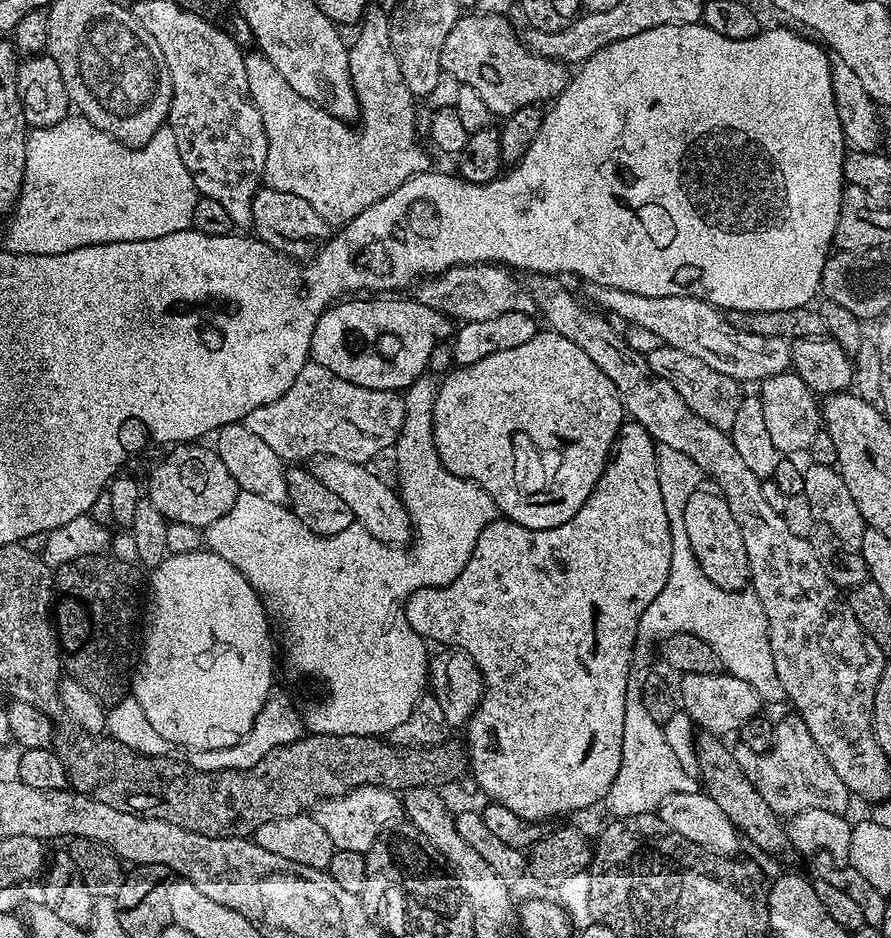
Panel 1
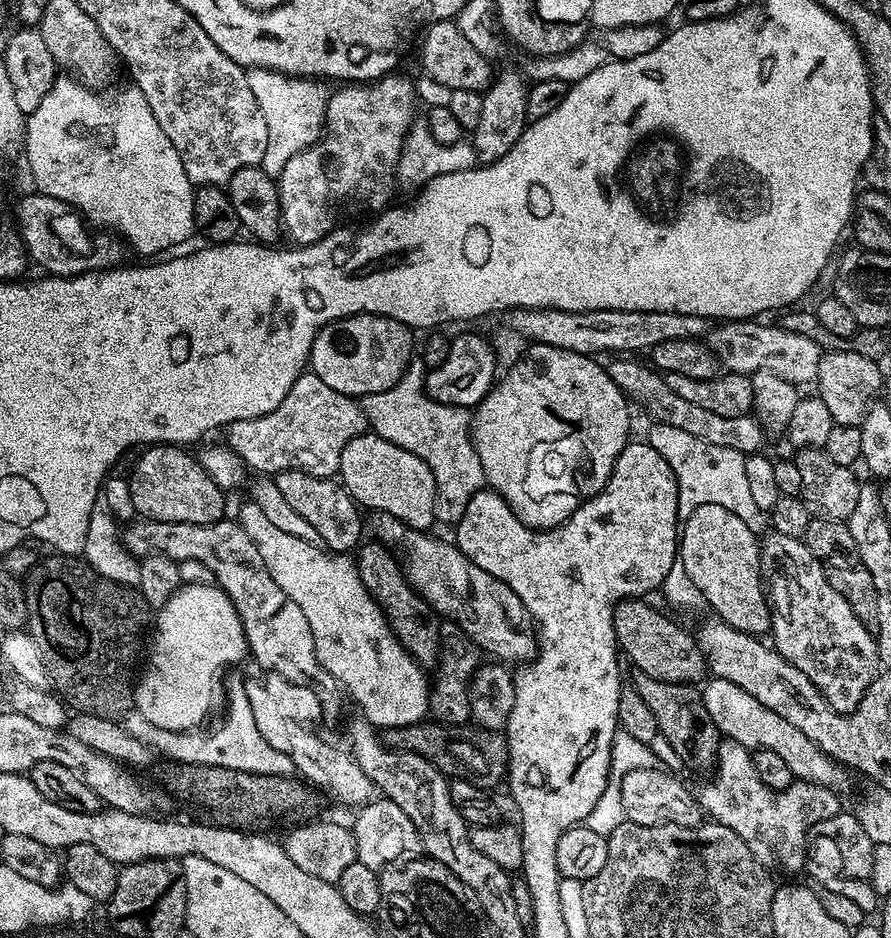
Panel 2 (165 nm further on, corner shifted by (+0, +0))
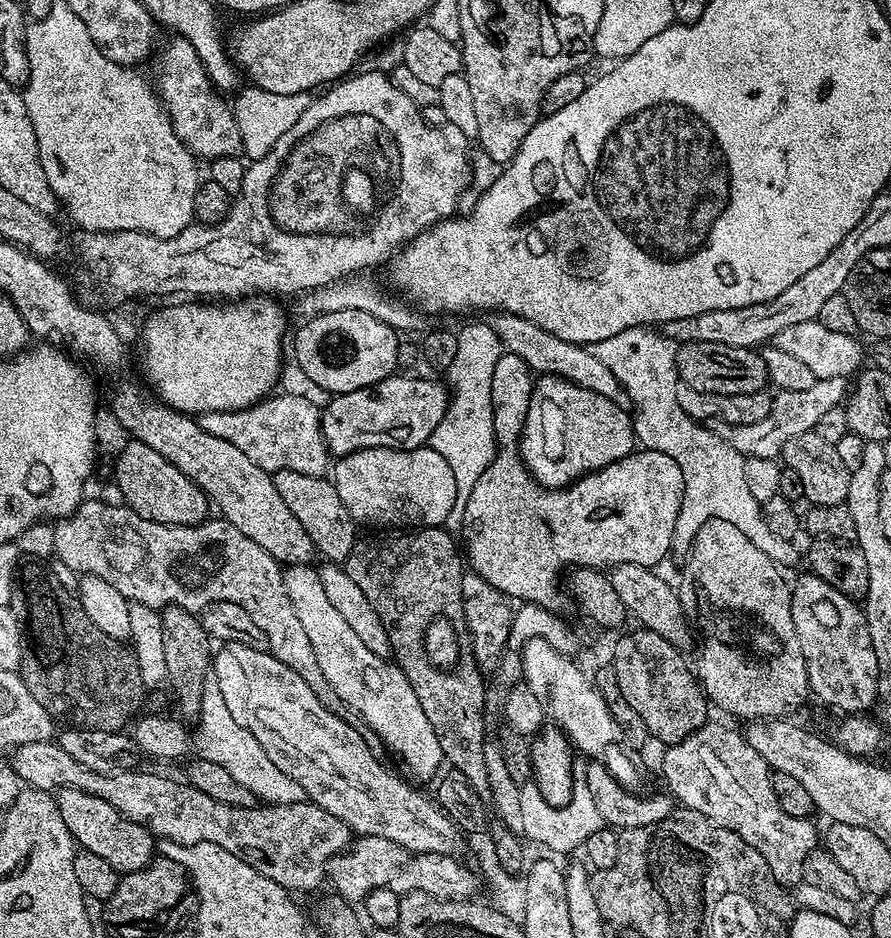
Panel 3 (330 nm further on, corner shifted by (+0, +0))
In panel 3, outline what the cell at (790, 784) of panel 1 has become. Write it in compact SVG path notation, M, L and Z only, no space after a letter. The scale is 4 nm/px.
M709 722L697 732L682 738L682 742L668 745L662 779L668 783L667 791L674 797L677 805L693 808L698 814L710 818L718 826L750 842L750 846L754 846L754 850L758 850L758 854L766 858L778 883L795 886L804 879L806 858L818 846L818 832L816 836L816 828L812 825L811 819L794 818L786 814L782 806L778 806L778 798L774 798L772 774L773 771L762 758L762 754L758 754L758 750L750 746L747 735L740 733L739 736L734 729L727 728L724 724Z

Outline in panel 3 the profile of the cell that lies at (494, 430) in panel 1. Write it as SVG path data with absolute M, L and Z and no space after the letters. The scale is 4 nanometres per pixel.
M541 375L532 385L528 417L520 436L520 458L536 483L566 488L574 481L626 458L637 447L631 415L619 404L560 376Z

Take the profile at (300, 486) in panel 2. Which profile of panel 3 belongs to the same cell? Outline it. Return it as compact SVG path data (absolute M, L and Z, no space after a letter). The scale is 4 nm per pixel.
M278 470L272 473L272 481L282 502L286 502L286 506L290 509L290 514L294 514L302 530L310 534L313 549L319 555L321 552L325 561L343 562L356 545L358 524L342 504L333 481L324 476L298 474L298 470Z

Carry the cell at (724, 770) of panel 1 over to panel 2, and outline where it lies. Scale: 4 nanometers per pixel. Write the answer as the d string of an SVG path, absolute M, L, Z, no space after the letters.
M636 672L631 677L631 682L642 696L642 701L650 706L651 713L657 719L659 735L670 742L670 747L674 749L674 754L678 754L681 765L711 769L716 763L716 751L720 748L722 737L718 726L714 726L714 718L710 718L706 710L701 689L696 684L662 682L641 672Z

